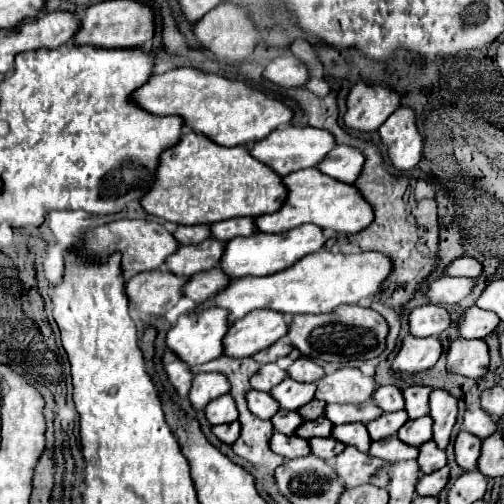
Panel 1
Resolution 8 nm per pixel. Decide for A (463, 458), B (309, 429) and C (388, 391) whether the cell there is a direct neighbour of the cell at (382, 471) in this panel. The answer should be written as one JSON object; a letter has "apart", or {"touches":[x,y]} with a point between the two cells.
{"A":"apart","B":"apart","C":"apart"}

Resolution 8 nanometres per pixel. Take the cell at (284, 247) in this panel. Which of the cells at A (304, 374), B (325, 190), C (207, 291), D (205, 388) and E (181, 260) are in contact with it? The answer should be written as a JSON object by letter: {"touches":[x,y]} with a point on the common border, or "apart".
{"A":"apart","B":{"touches":[294,228]},"C":{"touches":[225,272]},"D":"apart","E":{"touches":[222,254]}}

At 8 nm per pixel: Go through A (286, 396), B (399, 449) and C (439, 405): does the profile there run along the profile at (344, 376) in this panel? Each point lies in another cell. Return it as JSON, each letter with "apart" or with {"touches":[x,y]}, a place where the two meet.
{"A":{"touches":[315,389]},"B":"apart","C":"apart"}

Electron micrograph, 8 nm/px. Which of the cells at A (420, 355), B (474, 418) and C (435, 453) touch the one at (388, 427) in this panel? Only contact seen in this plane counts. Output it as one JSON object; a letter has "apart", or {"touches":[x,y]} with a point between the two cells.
{"A":"apart","B":"apart","C":"apart"}

